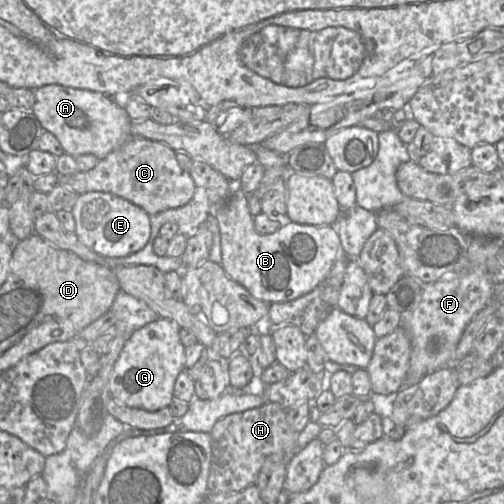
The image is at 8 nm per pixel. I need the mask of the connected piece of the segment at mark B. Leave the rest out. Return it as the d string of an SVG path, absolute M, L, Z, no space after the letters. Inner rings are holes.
M241 188L233 190L232 195L225 202L225 204L215 213L215 217L218 220L220 236L221 236L221 252L222 252L222 263L226 274L234 281L246 288L249 293L258 300L262 300L267 304L286 302L295 300L310 291L312 291L317 285L319 285L329 274L333 264L341 254L341 241L336 232L335 228L331 225L306 225L295 222L283 223L283 226L272 234L259 234L254 227L253 216L250 213L248 206L248 194L246 194Z

